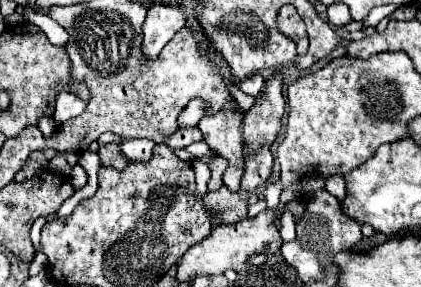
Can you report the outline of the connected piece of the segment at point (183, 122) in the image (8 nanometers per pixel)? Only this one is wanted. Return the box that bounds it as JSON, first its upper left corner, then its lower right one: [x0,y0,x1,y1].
[178,100,204,128]

